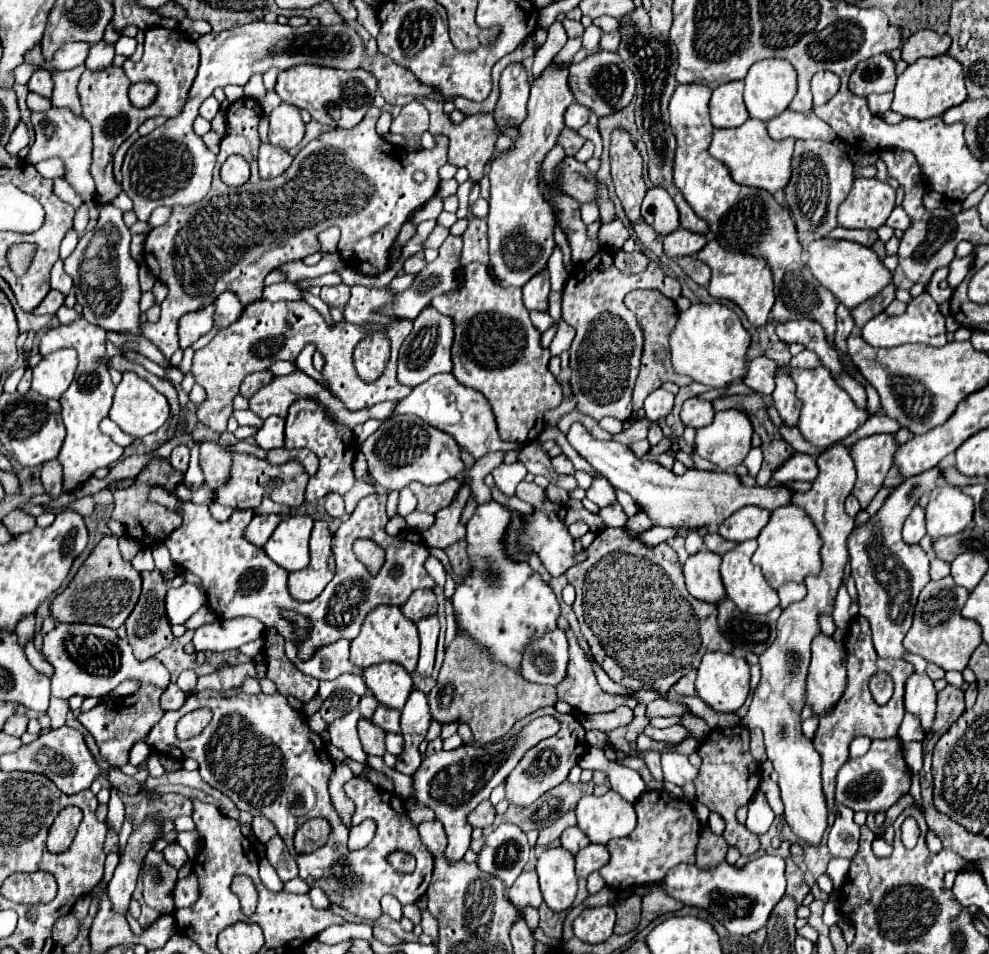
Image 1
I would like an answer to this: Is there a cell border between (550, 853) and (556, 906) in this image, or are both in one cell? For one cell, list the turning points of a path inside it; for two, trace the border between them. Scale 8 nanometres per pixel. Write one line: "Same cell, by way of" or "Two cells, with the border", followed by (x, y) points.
Same cell, by way of (554, 901)

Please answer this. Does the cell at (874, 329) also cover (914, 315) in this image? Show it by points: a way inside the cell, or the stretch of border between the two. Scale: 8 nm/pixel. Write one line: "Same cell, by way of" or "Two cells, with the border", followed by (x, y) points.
Same cell, by way of (886, 332)

